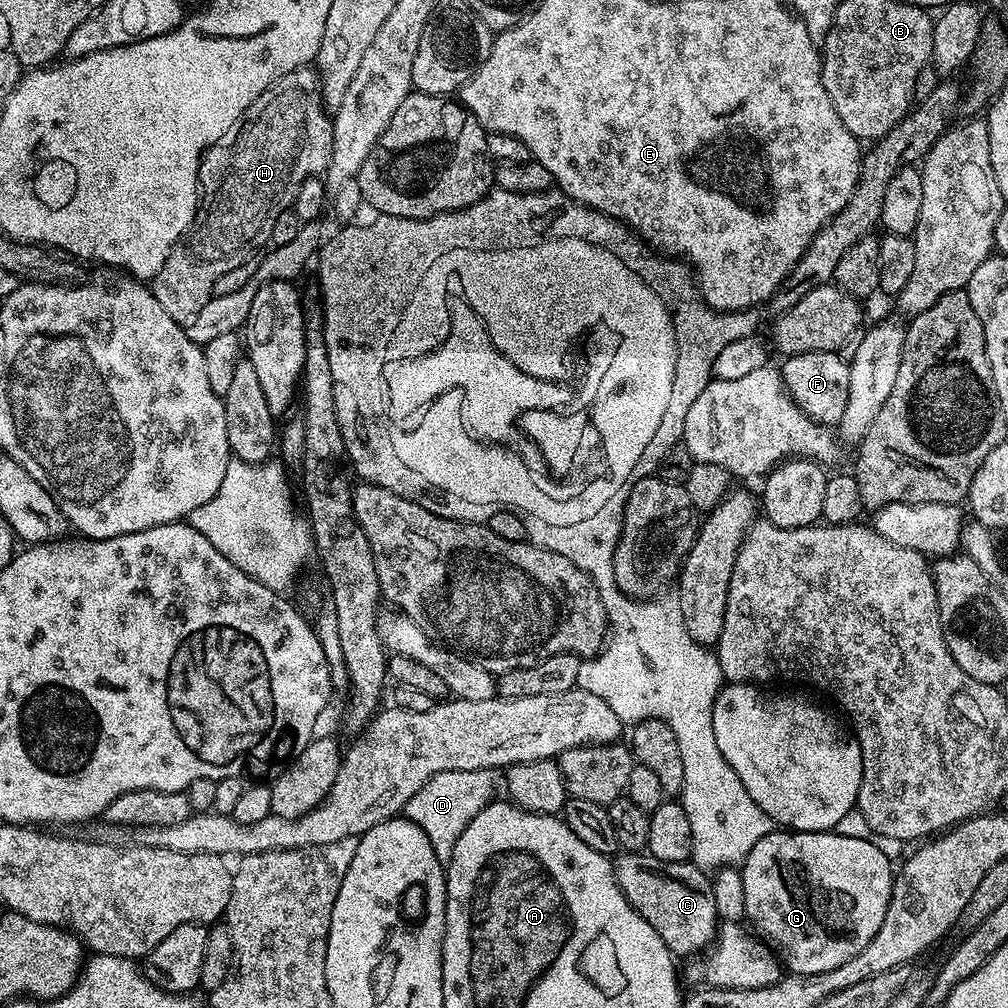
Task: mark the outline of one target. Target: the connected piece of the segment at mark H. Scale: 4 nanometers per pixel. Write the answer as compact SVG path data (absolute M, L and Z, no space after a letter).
M315 67L299 68L273 82L244 112L231 139L212 145L200 157L200 203L196 219L172 247L162 270L150 281L154 298L162 302L166 314L181 322L192 320L213 296L214 282L229 270L249 263L252 252L269 243L278 214L291 209L302 182L328 171L331 153L332 116L320 96L320 78Z

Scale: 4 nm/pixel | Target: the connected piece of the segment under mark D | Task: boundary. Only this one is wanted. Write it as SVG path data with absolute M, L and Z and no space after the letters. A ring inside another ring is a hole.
M490 768L442 771L428 779L422 789L410 798L404 811L405 817L419 826L430 839L440 864L448 864L463 830L492 802L496 794L496 776L497 771Z

